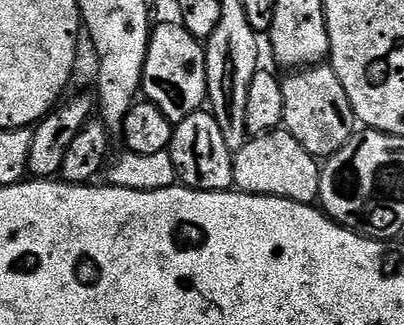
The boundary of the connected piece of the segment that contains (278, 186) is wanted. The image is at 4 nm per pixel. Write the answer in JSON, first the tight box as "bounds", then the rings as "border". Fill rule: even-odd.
{"bounds":[233,130,321,205],"border":[[[276,130],[273,132],[266,132],[263,136],[251,136],[248,139],[247,145],[239,152],[234,153],[233,159],[235,161],[235,183],[234,187],[241,192],[247,192],[251,196],[272,196],[273,198],[285,198],[292,200],[298,204],[314,205],[319,199],[319,173],[321,171],[321,164],[316,157],[309,154],[309,150],[305,150],[305,146],[301,146],[301,142],[297,142],[297,138],[293,138],[293,134],[289,134],[286,130]]]}

